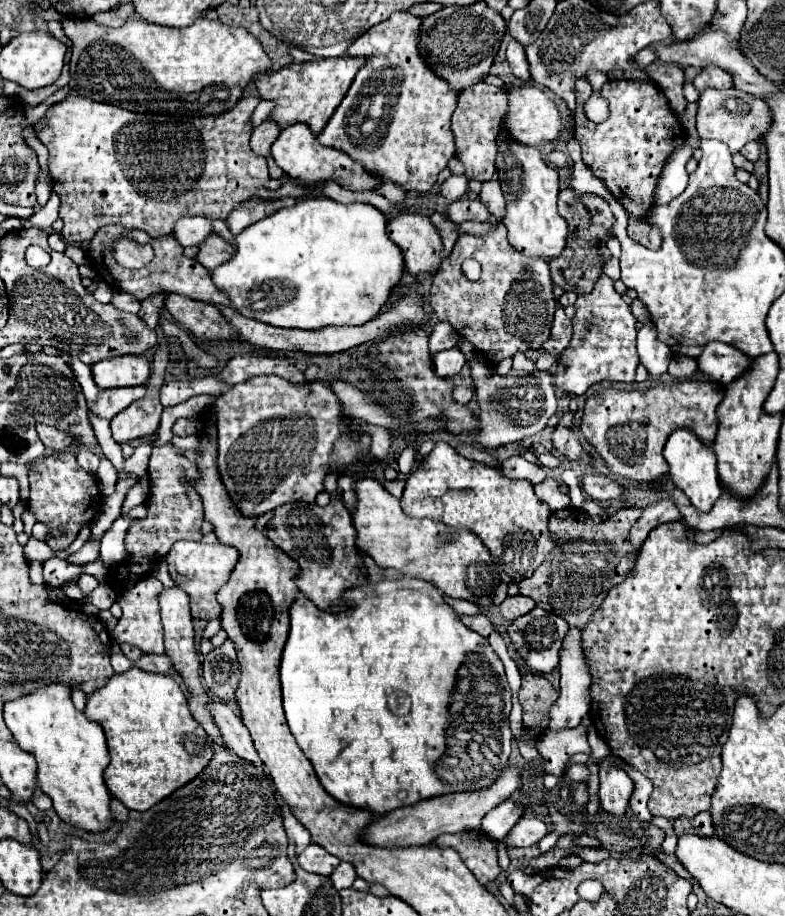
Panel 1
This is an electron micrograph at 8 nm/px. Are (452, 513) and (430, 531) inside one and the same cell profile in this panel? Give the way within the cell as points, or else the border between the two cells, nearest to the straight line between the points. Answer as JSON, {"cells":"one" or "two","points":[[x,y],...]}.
{"cells":"two","points":[[401,499],[401,508],[407,516],[418,519],[431,519],[453,528],[468,528],[479,535],[479,538],[487,546],[490,553]]}

